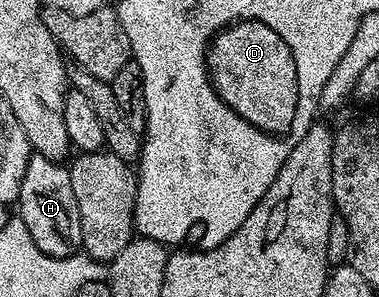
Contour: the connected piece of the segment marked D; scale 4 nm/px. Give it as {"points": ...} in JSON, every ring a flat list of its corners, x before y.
{"points":[[249,18,223,27,211,39,207,48,207,77,219,98,258,130,276,136,286,135,290,131,297,112,301,72,293,60,293,52,289,52,289,44,285,44,285,40,281,40,281,36,277,36,277,32,269,28,269,24,261,24]]}

